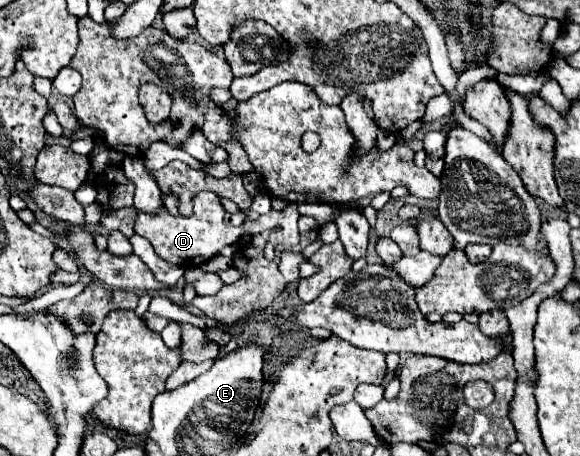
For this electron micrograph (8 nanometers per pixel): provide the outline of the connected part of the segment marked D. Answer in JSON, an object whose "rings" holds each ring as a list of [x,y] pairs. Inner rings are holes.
{"rings":[[[201,191],[193,197],[193,213],[189,217],[171,215],[165,207],[159,207],[155,213],[137,209],[135,233],[145,237],[161,259],[171,261],[185,269],[197,267],[197,265],[209,261],[213,255],[217,255],[221,247],[231,245],[241,237],[241,229],[225,225],[223,215],[225,215],[225,209],[219,203],[219,197],[211,191]]]}

